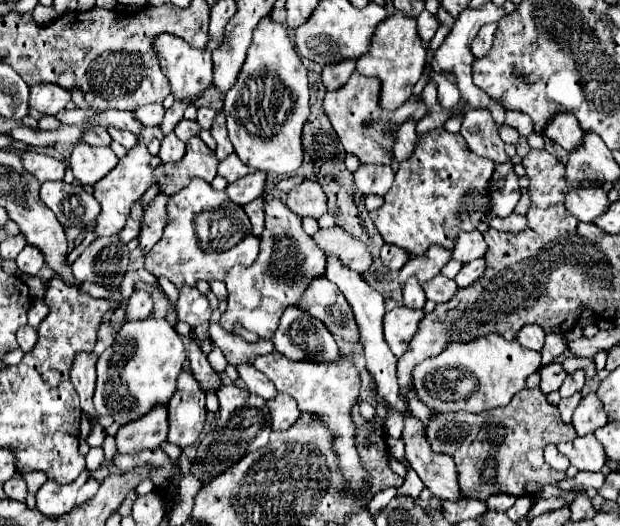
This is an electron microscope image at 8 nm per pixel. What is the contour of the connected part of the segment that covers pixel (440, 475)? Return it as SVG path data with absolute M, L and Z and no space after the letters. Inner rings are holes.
M407 417L403 429L403 441L409 465L417 471L425 487L441 501L463 501L465 495L459 491L459 473L451 457L443 453L433 453L425 439L425 425Z

